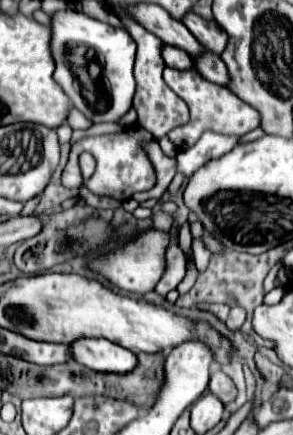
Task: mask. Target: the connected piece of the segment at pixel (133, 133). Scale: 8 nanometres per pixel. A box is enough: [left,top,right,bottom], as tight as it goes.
[70,123,156,201]

